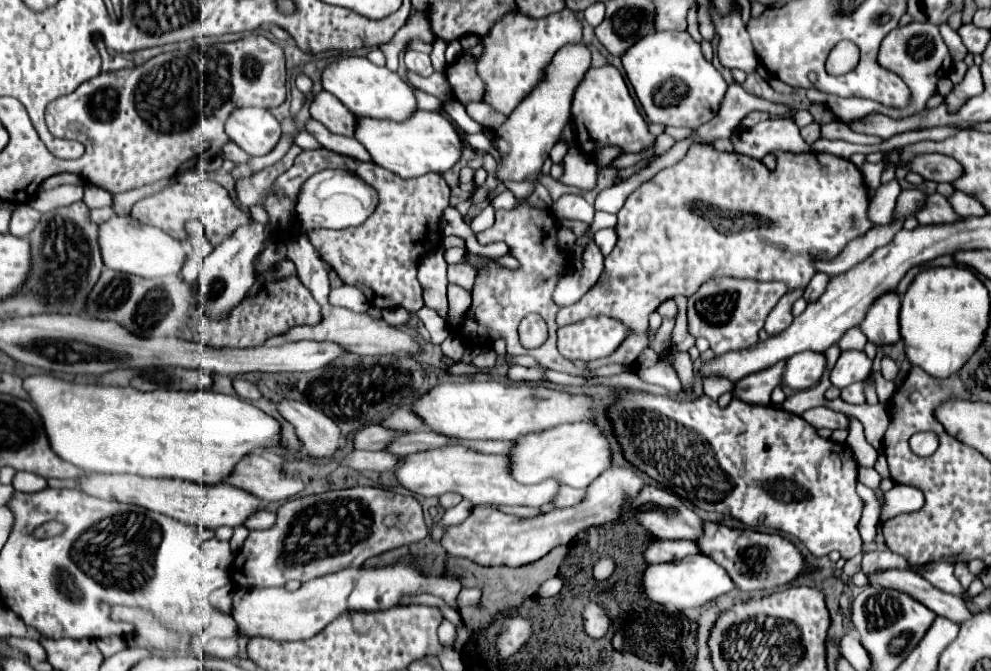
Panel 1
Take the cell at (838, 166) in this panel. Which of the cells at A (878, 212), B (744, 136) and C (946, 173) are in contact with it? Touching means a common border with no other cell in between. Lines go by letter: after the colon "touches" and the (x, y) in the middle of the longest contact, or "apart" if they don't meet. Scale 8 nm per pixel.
A: touches (868, 213)
B: touches (792, 152)
C: apart

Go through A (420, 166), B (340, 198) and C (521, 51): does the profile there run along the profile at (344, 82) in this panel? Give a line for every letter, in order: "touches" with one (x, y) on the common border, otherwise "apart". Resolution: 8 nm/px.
A: touches (389, 119)
B: apart
C: apart

